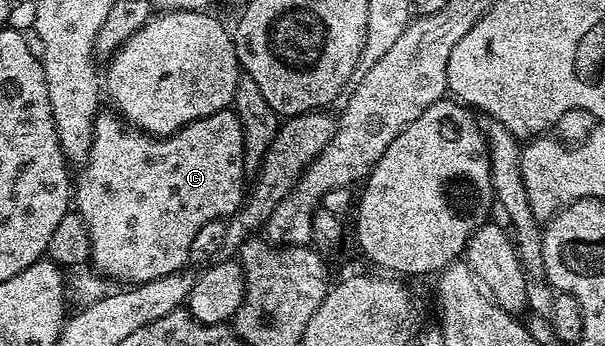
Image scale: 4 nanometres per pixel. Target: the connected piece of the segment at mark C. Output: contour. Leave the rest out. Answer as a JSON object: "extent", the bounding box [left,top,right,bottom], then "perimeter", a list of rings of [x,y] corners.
{"extent":[73,110,245,286],"perimeter":[[[234,110],[214,112],[200,120],[194,120],[173,133],[172,136],[148,136],[147,133],[139,131],[138,128],[125,126],[114,111],[104,111],[95,117],[95,125],[91,134],[91,148],[86,154],[84,167],[73,180],[73,208],[88,230],[88,240],[91,243],[90,263],[95,263],[95,268],[100,272],[100,277],[108,276],[111,280],[124,280],[127,286],[136,286],[149,282],[151,279],[163,278],[165,275],[178,272],[188,263],[190,254],[190,242],[197,235],[197,230],[210,220],[223,220],[234,216],[235,211],[242,206],[245,199],[245,188],[243,192],[243,131],[241,122]]]}

